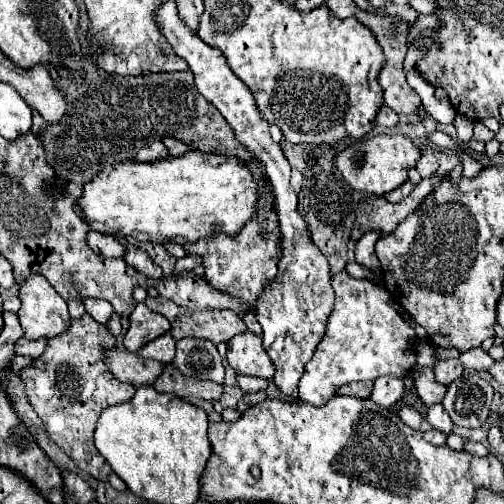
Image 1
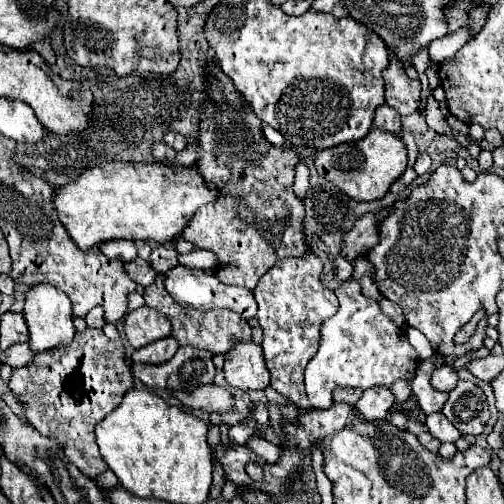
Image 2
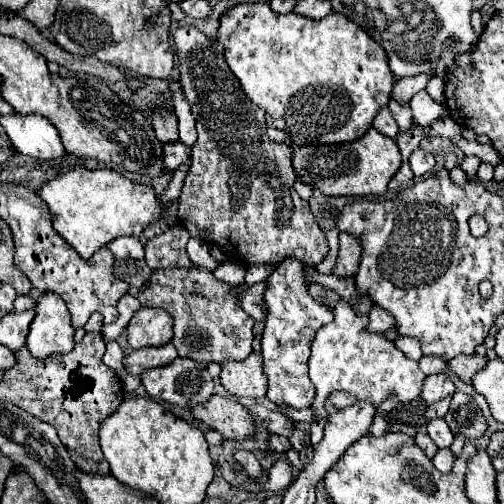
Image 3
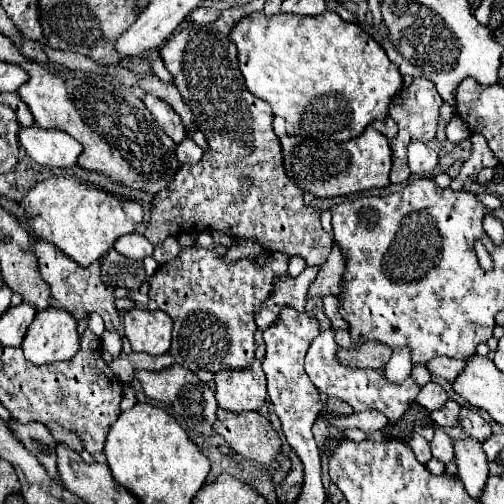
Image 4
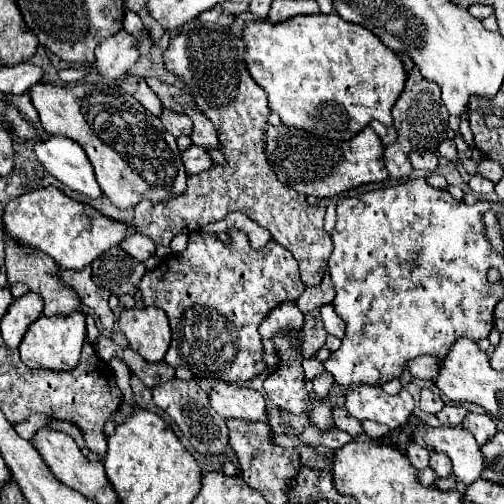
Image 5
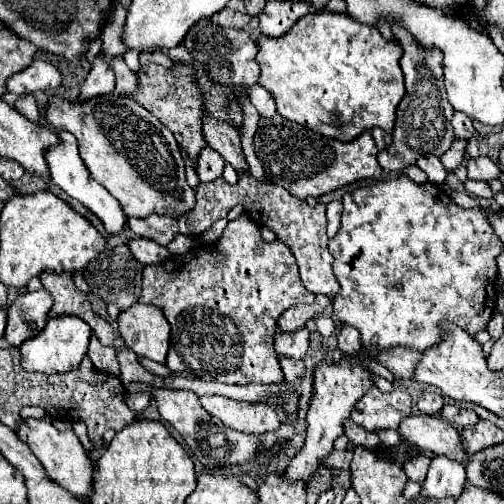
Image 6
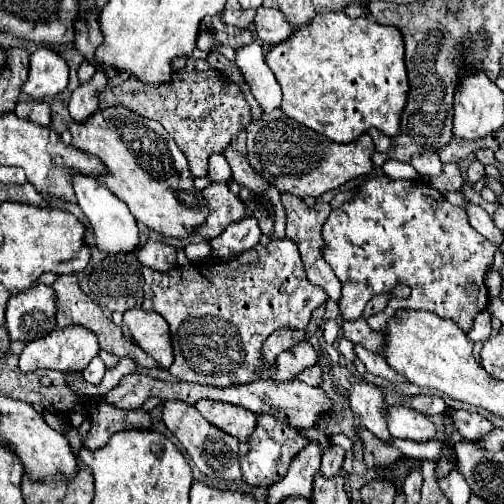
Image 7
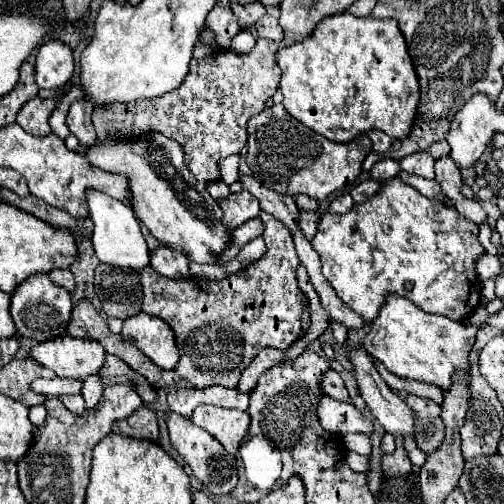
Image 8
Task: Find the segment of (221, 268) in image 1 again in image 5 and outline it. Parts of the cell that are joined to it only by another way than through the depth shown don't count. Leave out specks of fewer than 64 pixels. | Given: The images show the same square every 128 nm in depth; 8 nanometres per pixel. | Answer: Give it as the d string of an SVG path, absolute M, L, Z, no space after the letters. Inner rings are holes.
M190 20L170 40L170 46L164 50L164 68L170 74L174 74L176 78L180 78L190 88L190 92L196 100L196 108L200 108L200 112L204 112L204 116L208 116L208 120L212 120L212 124L216 126L220 152L224 154L226 164L212 164L212 168L208 172L190 174L186 192L182 192L180 196L174 196L172 200L162 200L160 204L142 200L134 210L136 214L134 214L132 224L136 226L136 232L152 238L160 246L168 246L172 242L172 238L180 232L196 232L210 222L224 220L232 212L242 212L248 218L252 218L258 226L266 228L272 234L272 240L276 240L280 246L284 246L286 250L290 250L294 254L294 258L300 264L302 282L306 286L312 286L312 284L320 282L322 272L324 272L330 252L332 252L330 234L322 226L324 224L324 208L310 206L306 202L306 196L298 194L292 188L288 188L286 184L282 184L276 178L274 168L268 164L266 144L264 144L264 132L266 132L266 124L268 124L268 116L270 116L268 96L250 78L242 54L244 54L244 42L240 36L232 34L224 26L216 26L216 24L208 26L208 24L202 24L200 20Z

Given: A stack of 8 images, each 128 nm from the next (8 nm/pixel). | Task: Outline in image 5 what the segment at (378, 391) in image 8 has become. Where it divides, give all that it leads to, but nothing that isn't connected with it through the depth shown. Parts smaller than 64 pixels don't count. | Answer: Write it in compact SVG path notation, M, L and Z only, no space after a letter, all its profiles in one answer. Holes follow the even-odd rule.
M436 426L426 432L428 448L446 452L452 460L454 474L462 486L474 484L482 470L482 452L474 436L462 426Z

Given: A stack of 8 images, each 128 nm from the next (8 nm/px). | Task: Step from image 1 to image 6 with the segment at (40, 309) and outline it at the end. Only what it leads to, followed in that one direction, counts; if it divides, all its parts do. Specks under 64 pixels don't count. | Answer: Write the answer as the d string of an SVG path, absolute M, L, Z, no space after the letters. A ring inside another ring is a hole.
M78 316L48 318L46 328L40 330L34 338L28 338L20 346L22 368L28 372L42 372L42 374L64 374L64 372L76 370L76 366L80 366L80 360L88 350L90 336L92 336L92 330Z

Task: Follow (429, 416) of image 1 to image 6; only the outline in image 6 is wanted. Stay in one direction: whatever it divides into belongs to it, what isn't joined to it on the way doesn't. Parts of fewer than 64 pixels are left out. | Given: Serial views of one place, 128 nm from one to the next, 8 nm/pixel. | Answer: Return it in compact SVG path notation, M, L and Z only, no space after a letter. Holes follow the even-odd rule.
M434 456L428 468L428 476L422 486L422 496L430 498L458 498L466 482L464 464L454 462L446 456Z

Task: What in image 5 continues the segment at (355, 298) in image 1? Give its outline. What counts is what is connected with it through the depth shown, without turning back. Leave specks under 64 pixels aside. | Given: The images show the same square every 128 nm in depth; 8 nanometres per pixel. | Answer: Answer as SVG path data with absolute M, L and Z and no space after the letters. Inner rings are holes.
M316 356L306 358L306 360L302 362L302 366L304 366L304 372L306 372L306 380L314 380L316 376L320 376L320 374L324 372L324 364L322 364L322 360L318 360ZM354 384L345 394L345 407L354 416L386 424L388 428L400 428L406 424L414 410L414 400L408 390L398 394L386 394L380 386Z

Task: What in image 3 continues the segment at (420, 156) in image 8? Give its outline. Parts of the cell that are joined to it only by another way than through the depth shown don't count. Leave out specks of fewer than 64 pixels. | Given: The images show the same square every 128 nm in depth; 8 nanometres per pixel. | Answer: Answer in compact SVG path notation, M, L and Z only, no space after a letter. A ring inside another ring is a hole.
M416 150L412 156L410 156L410 168L414 172L414 176L424 176L428 174L432 168L434 168L434 156L430 152L424 152L424 150Z

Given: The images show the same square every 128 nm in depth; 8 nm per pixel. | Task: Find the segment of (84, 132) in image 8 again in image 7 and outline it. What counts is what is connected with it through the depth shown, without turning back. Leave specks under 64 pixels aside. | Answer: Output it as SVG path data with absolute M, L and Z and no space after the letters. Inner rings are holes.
M96 72L92 80L80 84L70 98L70 116L74 122L84 122L88 116L92 116L100 108L100 92L104 92L108 86L108 76L104 72Z

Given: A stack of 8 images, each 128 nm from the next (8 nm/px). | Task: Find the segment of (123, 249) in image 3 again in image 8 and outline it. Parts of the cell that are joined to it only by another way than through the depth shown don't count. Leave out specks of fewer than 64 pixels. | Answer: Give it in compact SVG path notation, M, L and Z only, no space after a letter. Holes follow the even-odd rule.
M160 246L150 252L150 266L168 278L186 278L188 272L188 256L184 252L174 250L170 246Z

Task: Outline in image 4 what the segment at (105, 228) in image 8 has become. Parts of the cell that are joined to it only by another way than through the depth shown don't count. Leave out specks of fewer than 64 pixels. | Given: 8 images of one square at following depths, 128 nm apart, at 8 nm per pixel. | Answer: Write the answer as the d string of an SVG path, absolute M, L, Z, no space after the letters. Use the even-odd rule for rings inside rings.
M20 128L18 140L32 160L50 168L74 166L78 154L82 152L82 146L76 144L72 136L68 136L64 130L54 128Z

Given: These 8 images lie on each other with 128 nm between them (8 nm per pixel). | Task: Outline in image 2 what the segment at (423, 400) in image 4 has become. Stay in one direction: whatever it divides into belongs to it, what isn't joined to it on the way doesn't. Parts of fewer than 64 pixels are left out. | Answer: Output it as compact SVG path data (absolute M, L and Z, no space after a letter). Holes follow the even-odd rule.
M444 364L432 372L432 386L442 392L450 392L458 382L458 374L450 364Z

